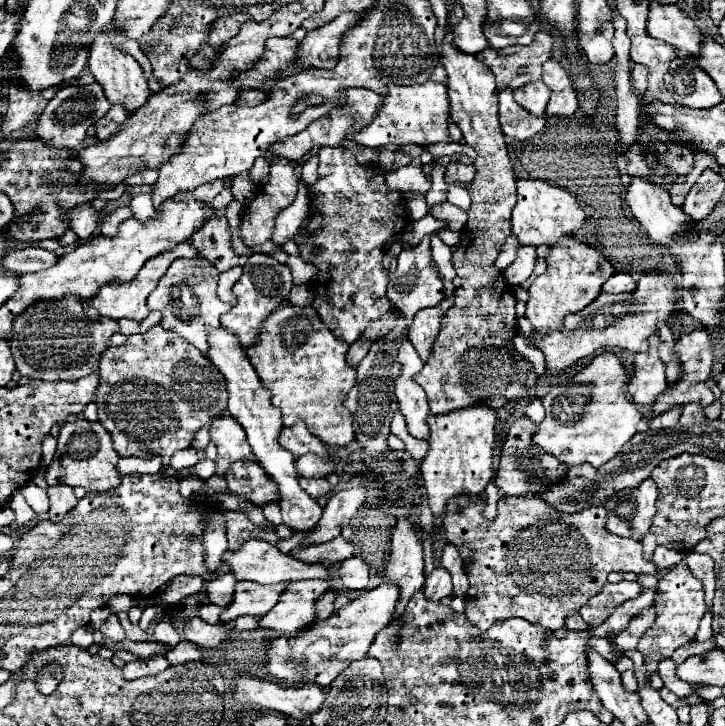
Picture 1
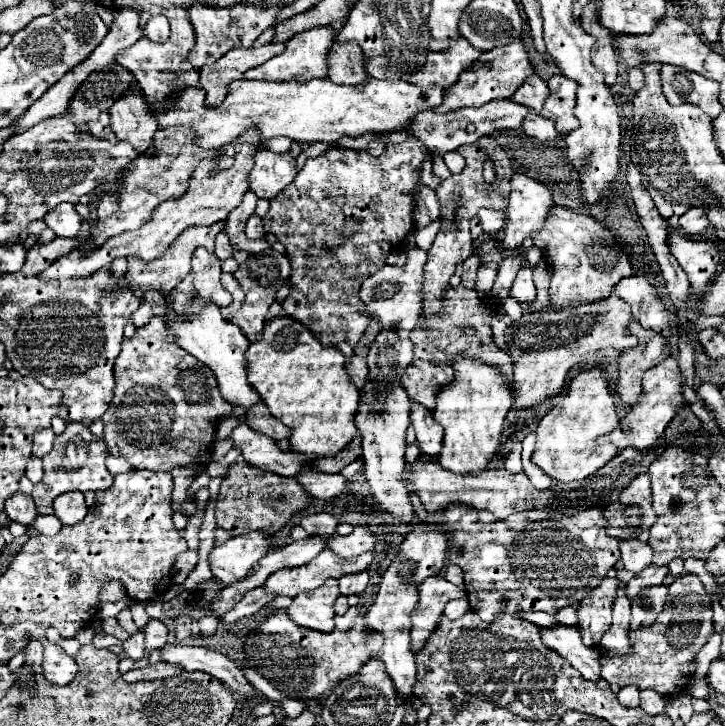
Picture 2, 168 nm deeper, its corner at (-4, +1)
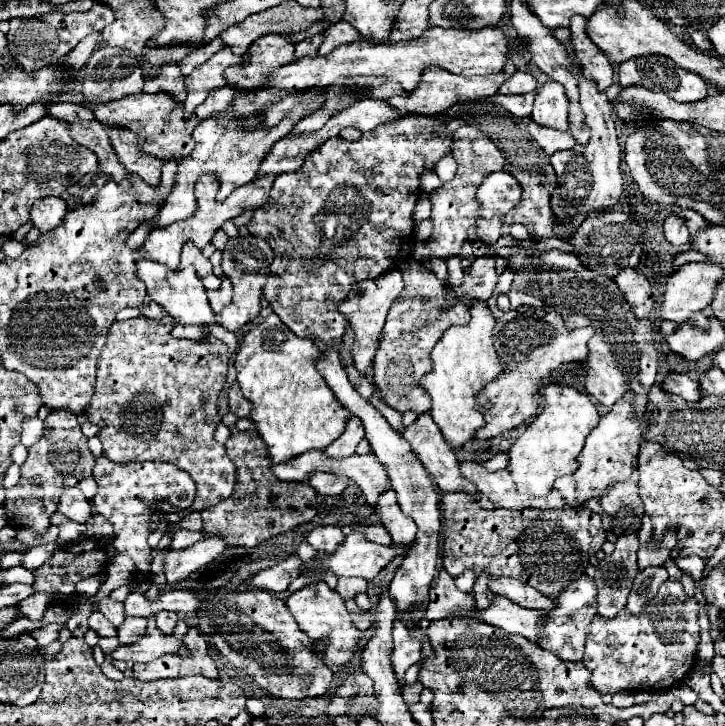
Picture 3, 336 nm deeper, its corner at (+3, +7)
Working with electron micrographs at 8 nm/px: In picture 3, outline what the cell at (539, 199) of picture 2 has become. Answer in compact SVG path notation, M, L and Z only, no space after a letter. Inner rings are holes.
M506 171L490 173L480 185L476 201L480 205L476 237L482 243L494 243L500 237L502 217L520 201L520 185Z

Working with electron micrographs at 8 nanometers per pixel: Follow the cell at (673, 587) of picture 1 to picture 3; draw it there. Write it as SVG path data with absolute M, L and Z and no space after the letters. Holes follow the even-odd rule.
M668 579L660 585L658 595L644 609L644 613L630 615L628 609L622 609L612 619L602 615L592 619L582 659L586 669L592 673L588 685L602 695L614 695L616 691L636 693L672 689L694 667L698 641L698 603L684 593L680 581Z

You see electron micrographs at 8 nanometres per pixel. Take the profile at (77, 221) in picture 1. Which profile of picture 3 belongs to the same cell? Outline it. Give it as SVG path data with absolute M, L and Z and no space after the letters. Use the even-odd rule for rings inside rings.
M42 197L40 201L34 201L30 209L30 223L40 233L48 233L62 223L66 213L68 213L68 207L60 197Z

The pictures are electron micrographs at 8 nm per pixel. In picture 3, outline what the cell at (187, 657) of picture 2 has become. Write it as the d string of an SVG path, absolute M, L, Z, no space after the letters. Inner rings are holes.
M146 631L144 637L132 645L118 645L110 657L134 663L150 663L166 653L176 653L180 657L188 657L188 651L174 635L164 635L160 631Z

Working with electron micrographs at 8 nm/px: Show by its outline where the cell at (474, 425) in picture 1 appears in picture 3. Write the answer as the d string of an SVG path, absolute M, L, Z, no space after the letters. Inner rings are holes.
M474 301L470 305L470 323L466 327L448 327L442 333L442 339L430 353L432 371L420 379L420 387L432 397L432 419L440 427L444 439L452 447L462 447L472 439L474 431L484 425L484 417L474 409L476 393L484 389L486 383L502 373L502 361L494 351L492 329L496 317L488 309L486 301Z

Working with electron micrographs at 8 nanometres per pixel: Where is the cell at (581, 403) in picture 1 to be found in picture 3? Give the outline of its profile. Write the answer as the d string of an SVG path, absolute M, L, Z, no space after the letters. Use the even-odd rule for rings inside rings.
M548 385L540 389L542 403L528 423L526 431L514 441L508 451L510 463L508 471L516 483L516 491L522 495L544 497L554 489L554 481L564 475L572 475L578 469L578 453L584 447L584 441L592 427L596 427L598 411L588 395L580 393L574 387Z

